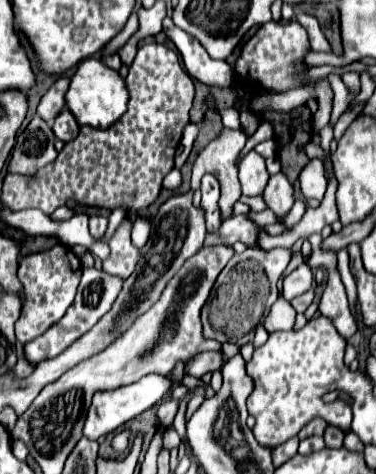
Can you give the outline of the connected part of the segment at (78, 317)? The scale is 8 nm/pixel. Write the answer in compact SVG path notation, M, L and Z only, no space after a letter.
M83 269L83 277L81 277L81 289L73 301L73 305L67 309L67 313L61 317L61 321L57 321L51 329L47 329L47 333L39 335L35 341L29 341L23 345L23 357L27 359L29 365L37 365L39 361L57 357L59 353L63 353L73 341L77 341L83 333L87 333L115 303L115 297L121 291L121 279L103 273L101 269Z

